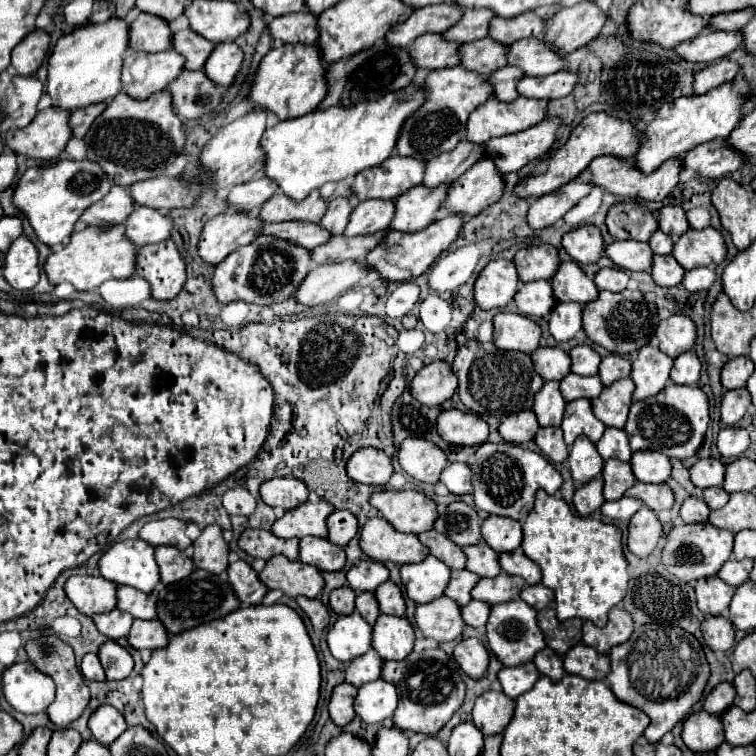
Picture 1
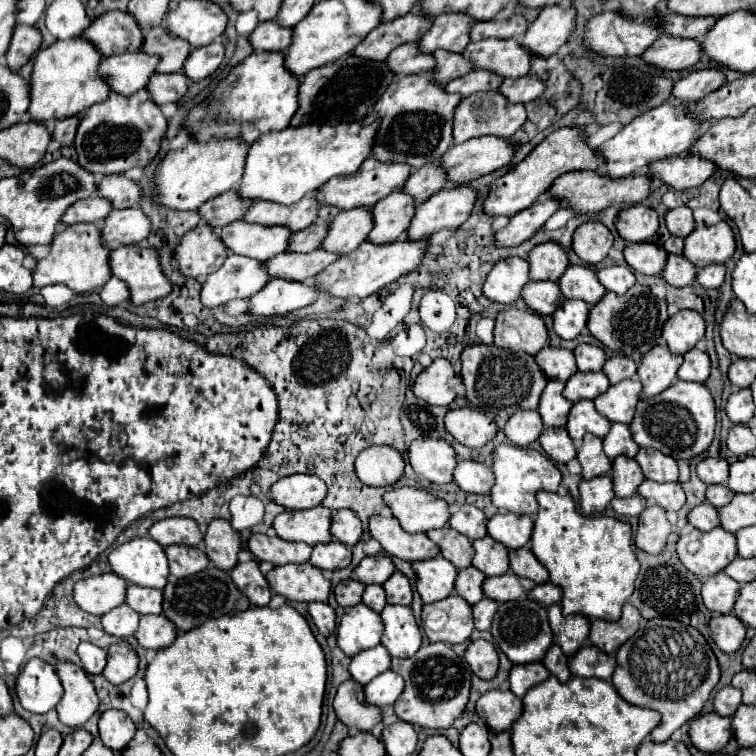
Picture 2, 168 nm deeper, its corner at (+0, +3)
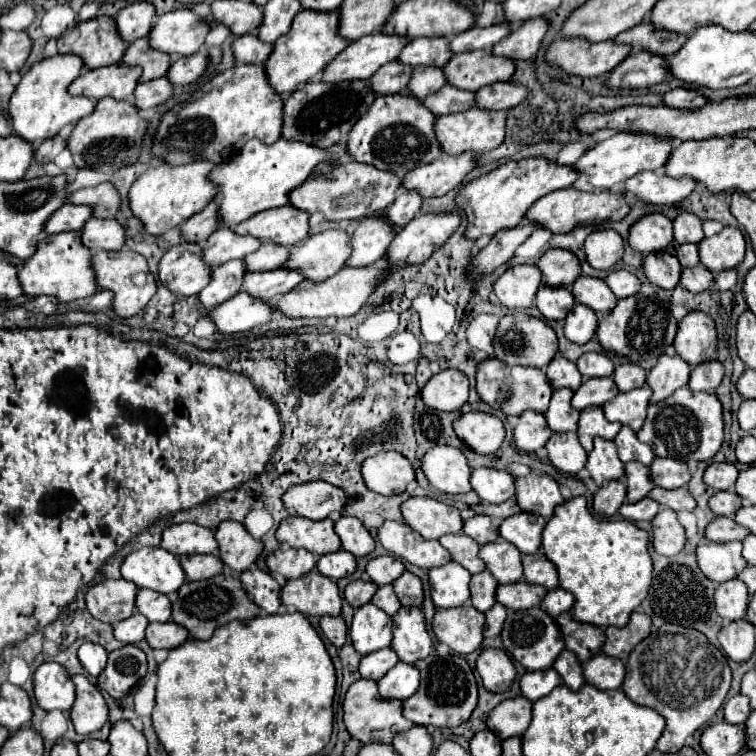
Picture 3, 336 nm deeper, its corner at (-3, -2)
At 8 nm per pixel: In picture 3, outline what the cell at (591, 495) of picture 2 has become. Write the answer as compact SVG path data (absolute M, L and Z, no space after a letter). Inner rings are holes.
M609 481L607 485L599 487L593 497L593 509L601 515L615 515L617 509L625 503L627 487L621 481Z

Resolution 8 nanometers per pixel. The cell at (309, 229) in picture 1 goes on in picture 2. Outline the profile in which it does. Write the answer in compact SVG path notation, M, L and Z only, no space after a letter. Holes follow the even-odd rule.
M236 220L220 230L224 244L240 256L250 256L260 262L286 252L290 246L292 230L286 226L262 226L246 220Z

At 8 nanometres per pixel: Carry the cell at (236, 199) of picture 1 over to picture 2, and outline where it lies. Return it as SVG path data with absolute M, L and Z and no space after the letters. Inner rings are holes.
M228 190L212 200L208 200L206 204L200 206L200 216L212 224L214 228L222 228L234 220L244 218L246 210L252 206L252 200L244 200L240 198L240 194L236 190Z

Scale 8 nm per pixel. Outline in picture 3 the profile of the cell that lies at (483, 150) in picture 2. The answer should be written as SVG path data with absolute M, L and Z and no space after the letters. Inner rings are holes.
M443 153L439 159L411 169L403 177L403 189L417 191L421 197L441 197L451 189L459 187L467 173L475 167L475 155L463 153L459 157L451 157Z

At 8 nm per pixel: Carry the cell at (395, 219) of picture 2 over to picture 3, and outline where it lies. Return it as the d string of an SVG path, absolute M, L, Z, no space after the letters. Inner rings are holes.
M385 217L361 219L361 223L351 235L351 241L349 241L351 255L345 261L345 267L367 267L379 261L385 255L397 231L399 227L389 225Z

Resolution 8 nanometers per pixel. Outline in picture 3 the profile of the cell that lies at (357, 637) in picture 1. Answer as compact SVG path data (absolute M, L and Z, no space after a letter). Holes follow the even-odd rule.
M367 603L355 609L349 635L355 649L361 655L367 655L391 645L391 639L393 639L391 627L393 627L391 617L377 605Z

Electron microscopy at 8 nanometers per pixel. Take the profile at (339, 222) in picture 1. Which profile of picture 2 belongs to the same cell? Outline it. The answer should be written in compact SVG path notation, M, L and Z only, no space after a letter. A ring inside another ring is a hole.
M312 224L310 228L306 230L300 230L292 236L292 248L288 248L290 252L312 252L316 248L322 246L320 240L326 238L330 230L330 224Z

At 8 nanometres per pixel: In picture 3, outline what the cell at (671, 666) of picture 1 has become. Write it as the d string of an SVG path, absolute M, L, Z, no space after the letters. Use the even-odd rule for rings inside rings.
M669 623L631 651L623 681L623 691L633 703L651 707L665 717L667 727L657 741L657 749L663 753L679 751L687 737L703 729L721 709L729 687L731 667L725 655L703 633Z

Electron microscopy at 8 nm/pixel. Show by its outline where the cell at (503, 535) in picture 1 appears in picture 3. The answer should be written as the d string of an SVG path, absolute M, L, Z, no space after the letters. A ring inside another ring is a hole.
M521 511L517 515L507 517L501 523L499 533L505 541L513 543L523 555L529 555L541 547L541 531L543 531L545 523L547 523L545 517L541 517L537 513Z

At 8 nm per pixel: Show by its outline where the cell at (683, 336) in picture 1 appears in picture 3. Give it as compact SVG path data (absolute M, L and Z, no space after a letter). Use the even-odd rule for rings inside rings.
M689 311L679 321L675 337L677 355L689 365L699 365L715 359L717 355L717 329L713 319L703 311Z

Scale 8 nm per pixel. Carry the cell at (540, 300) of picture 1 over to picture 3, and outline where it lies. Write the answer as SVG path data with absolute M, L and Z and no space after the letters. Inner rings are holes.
M543 285L543 287L537 291L537 309L541 311L541 315L543 315L547 321L549 321L549 319L553 319L553 321L565 319L573 305L575 305L575 297L571 295L569 289Z

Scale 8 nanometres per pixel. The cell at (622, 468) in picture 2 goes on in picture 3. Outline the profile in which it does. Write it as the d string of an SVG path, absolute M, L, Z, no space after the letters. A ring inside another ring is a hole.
M639 461L625 463L625 477L627 477L627 501L635 503L647 497L647 493L655 487L655 483L649 479L651 471L649 467L641 465Z

